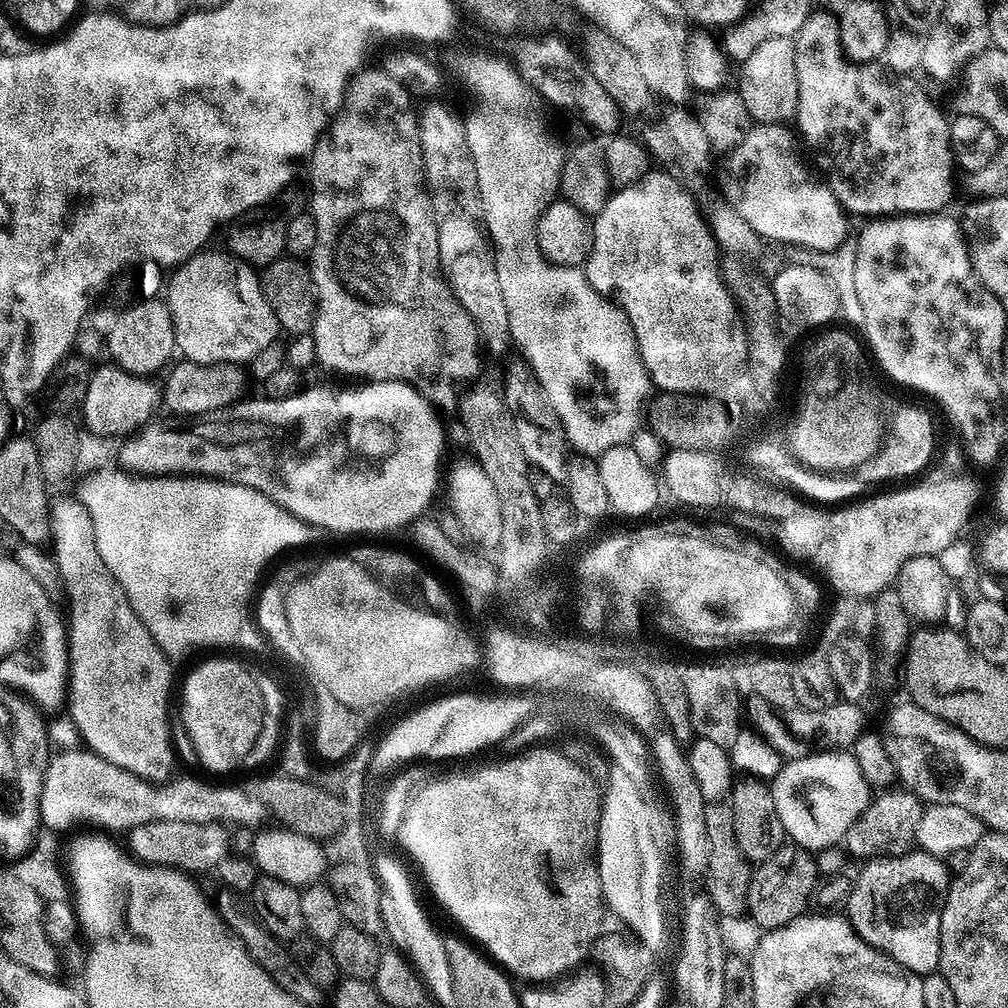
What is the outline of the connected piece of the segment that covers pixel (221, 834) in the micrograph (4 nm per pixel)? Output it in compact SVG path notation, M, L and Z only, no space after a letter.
M159 820L143 824L131 829L130 847L131 853L136 858L147 864L163 864L171 868L179 868L182 872L197 874L215 869L222 858L230 854L228 848L229 829L221 823L199 824L198 822L170 822Z

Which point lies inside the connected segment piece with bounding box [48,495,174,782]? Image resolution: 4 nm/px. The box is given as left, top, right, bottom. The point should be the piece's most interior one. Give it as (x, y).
(119, 680)

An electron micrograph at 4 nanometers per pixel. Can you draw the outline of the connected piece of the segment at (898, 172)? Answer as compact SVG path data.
M820 10L813 11L811 16L808 16L804 22L802 22L802 26L798 31L796 31L796 35L794 37L796 41L796 49L794 50L794 66L797 70L797 76L798 76L798 104L796 106L796 115L794 117L794 124L797 124L798 127L800 127L800 136L799 139L802 141L804 139L804 144L808 148L812 148L818 152L816 156L816 164L817 166L826 173L825 179L828 187L831 189L832 193L835 194L835 198L838 204L847 213L850 213L851 215L854 214L866 214L865 216L880 216L880 215L893 215L893 214L905 214L905 215L925 215L929 212L940 212L943 211L945 208L943 208L950 200L952 196L952 172L954 173L954 161L952 158L952 152L951 152L951 144L949 142L949 119L936 108L933 106L929 96L922 90L921 86L914 80L913 77L910 76L904 76L901 78L896 78L894 82L892 82L890 79L891 75L885 70L885 67L883 65L880 65L876 62L853 62L848 58L848 56L845 53L844 46L842 42L840 41L840 22L839 19L835 15L832 16L828 12L820 12Z

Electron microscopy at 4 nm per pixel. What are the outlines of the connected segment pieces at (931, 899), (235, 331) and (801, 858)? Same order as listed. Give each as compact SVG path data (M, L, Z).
M909 850L900 856L877 856L861 864L864 865L860 873L855 873L851 892L846 899L846 919L854 926L856 934L870 946L897 960L905 973L927 974L937 971L940 967L940 923L950 883L947 863L939 856L931 856L929 852Z
M201 250L183 261L171 273L172 281L170 276L166 284L166 303L174 322L179 355L185 360L193 360L195 364L251 362L258 350L277 343L276 332L281 331L280 323L274 318L274 310L270 310L270 302L266 302L264 291L260 288L257 269L245 260L236 259L227 250L208 251Z
M786 842L770 858L755 865L752 881L748 887L747 915L752 915L751 923L760 930L781 928L794 918L805 915L813 899L813 892L818 883L816 857L807 848L801 848Z

